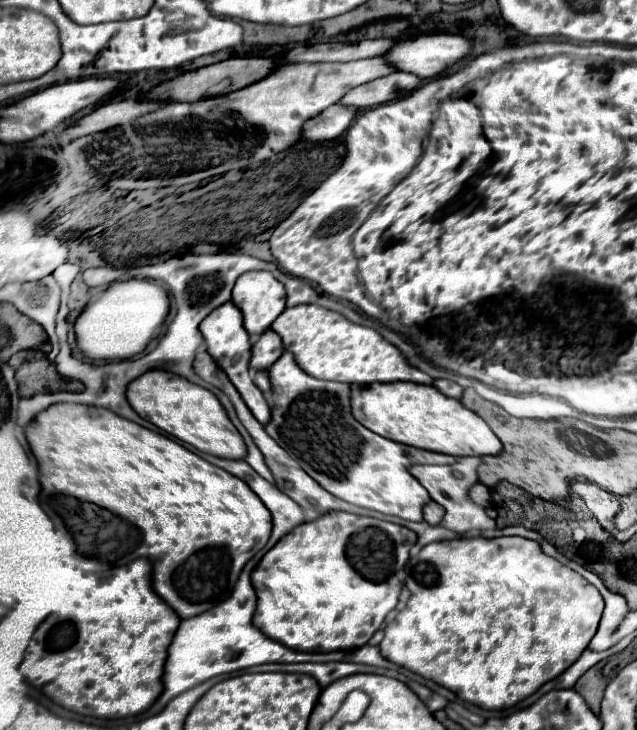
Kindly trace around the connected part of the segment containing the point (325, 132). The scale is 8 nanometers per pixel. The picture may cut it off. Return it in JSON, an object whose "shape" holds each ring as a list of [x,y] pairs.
{"shape":[[[337,103],[335,107],[329,107],[327,111],[323,111],[323,115],[307,123],[307,135],[303,135],[303,139],[309,139],[309,141],[335,139],[349,129],[355,115],[357,115],[357,107]]]}

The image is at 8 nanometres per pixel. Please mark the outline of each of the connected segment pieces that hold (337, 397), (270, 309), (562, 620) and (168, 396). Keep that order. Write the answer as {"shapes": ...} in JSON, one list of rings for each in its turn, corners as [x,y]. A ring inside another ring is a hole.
{"shapes":[[[[289,351],[271,365],[269,379],[275,405],[265,431],[311,479],[347,503],[407,521],[423,519],[423,505],[431,501],[431,497],[407,467],[413,463],[451,465],[455,463],[455,457],[395,443],[365,429],[351,415],[351,389],[345,383],[321,381],[307,375],[299,369]]],[[[267,271],[243,273],[231,299],[243,313],[249,335],[261,335],[285,309],[285,287]]],[[[475,537],[475,539],[451,539],[451,541],[439,541],[439,543],[429,543],[427,547],[423,547],[419,551],[417,557],[409,559],[407,567],[407,579],[405,579],[399,603],[403,599],[402,596],[408,592],[409,601],[407,605],[397,612],[402,604],[397,604],[394,611],[387,615],[385,624],[383,625],[384,636],[381,630],[377,630],[373,637],[367,642],[381,647],[381,655],[429,681],[435,681],[437,685],[453,691],[459,699],[469,701],[481,709],[509,709],[513,705],[517,705],[519,701],[527,699],[529,695],[533,695],[543,683],[559,677],[565,669],[569,669],[579,657],[581,653],[587,649],[589,641],[593,639],[601,613],[603,613],[603,599],[599,595],[599,591],[587,583],[587,579],[583,579],[579,573],[575,573],[573,569],[565,567],[563,563],[559,563],[557,559],[545,555],[541,551],[541,545],[537,541],[525,539],[525,537],[497,537],[497,539],[485,539],[485,537]]],[[[153,369],[143,373],[141,377],[129,383],[127,401],[145,421],[181,439],[183,443],[193,445],[201,453],[209,453],[223,459],[245,459],[247,455],[243,437],[235,429],[235,425],[229,421],[219,399],[211,391],[195,383],[189,383],[187,379],[175,373],[169,373],[163,369]]]]}

